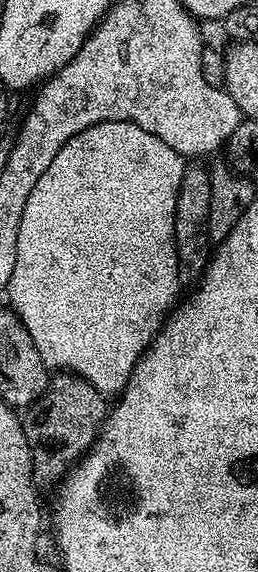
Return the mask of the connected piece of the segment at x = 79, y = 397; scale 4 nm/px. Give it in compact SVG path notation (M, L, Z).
M58 374L46 385L41 398L30 405L22 420L34 459L34 479L39 485L50 484L66 473L86 455L98 439L98 431L108 415L108 400L82 376Z

